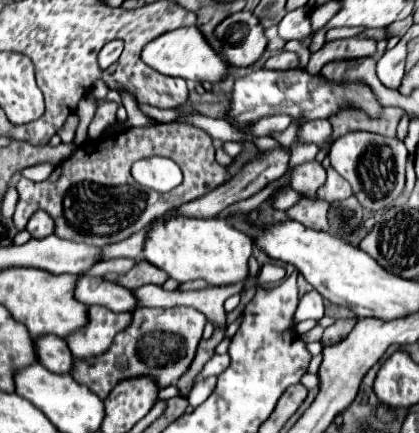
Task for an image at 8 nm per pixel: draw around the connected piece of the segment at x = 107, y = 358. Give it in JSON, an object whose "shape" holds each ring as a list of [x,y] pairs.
{"shape":[[[139,308],[133,312],[131,326],[117,334],[113,346],[105,354],[75,360],[73,378],[77,378],[79,384],[85,384],[99,398],[105,398],[117,382],[135,376],[155,378],[159,388],[171,386],[187,372],[201,340],[203,326],[205,316],[193,308]]]}

